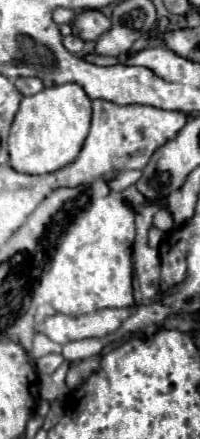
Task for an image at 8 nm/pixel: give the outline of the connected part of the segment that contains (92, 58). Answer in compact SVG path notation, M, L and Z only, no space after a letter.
M87 54L84 59L99 66L113 66L121 64L121 57L104 57L96 54Z

